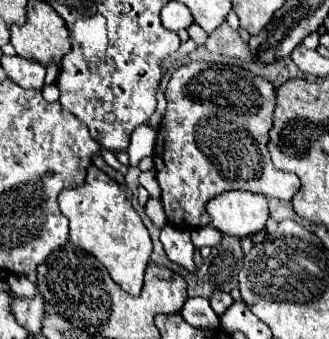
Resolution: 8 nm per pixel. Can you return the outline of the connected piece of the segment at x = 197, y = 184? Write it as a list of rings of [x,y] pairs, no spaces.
[[[190,61],[180,65],[166,87],[166,115],[160,123],[154,145],[156,179],[162,189],[162,207],[168,223],[184,229],[210,225],[206,203],[226,191],[240,189],[262,193],[268,199],[290,201],[300,189],[300,179],[294,173],[284,173],[274,167],[268,153],[268,131],[272,129],[272,113],[276,107],[276,89],[270,81],[236,65]]]

